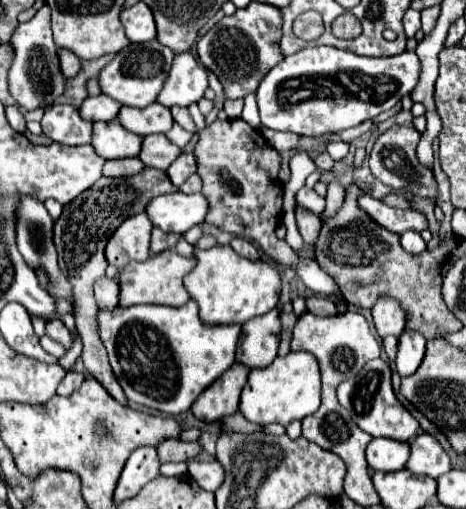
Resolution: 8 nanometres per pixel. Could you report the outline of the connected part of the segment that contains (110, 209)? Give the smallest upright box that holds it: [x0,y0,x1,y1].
[54,167,176,405]

